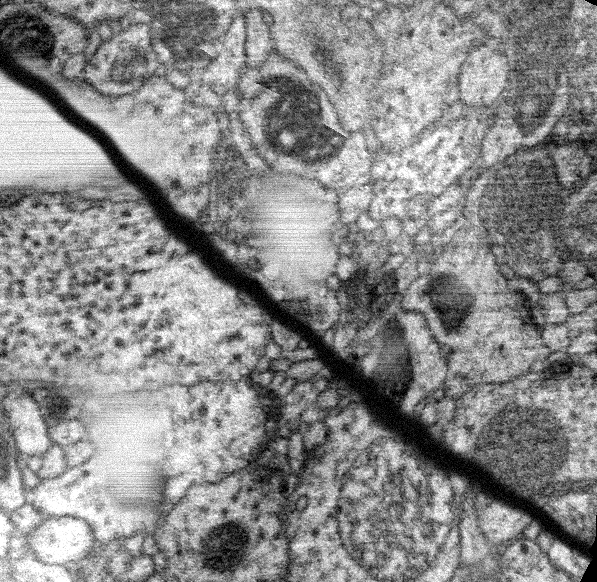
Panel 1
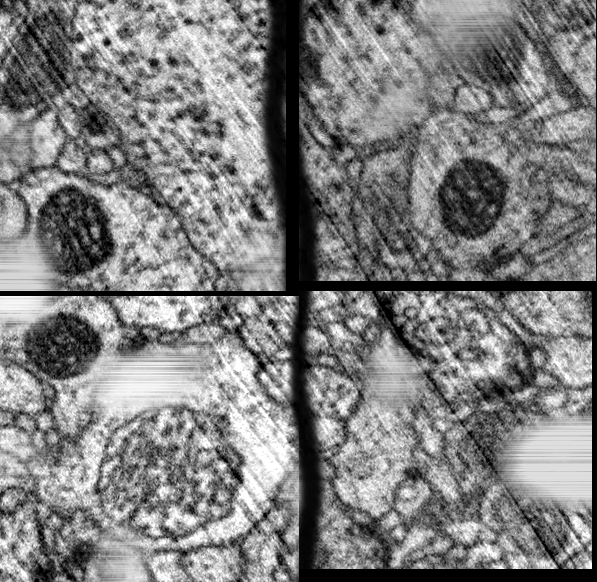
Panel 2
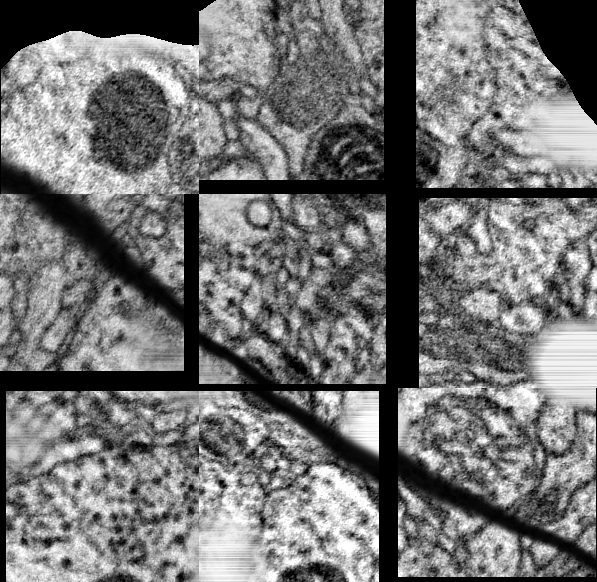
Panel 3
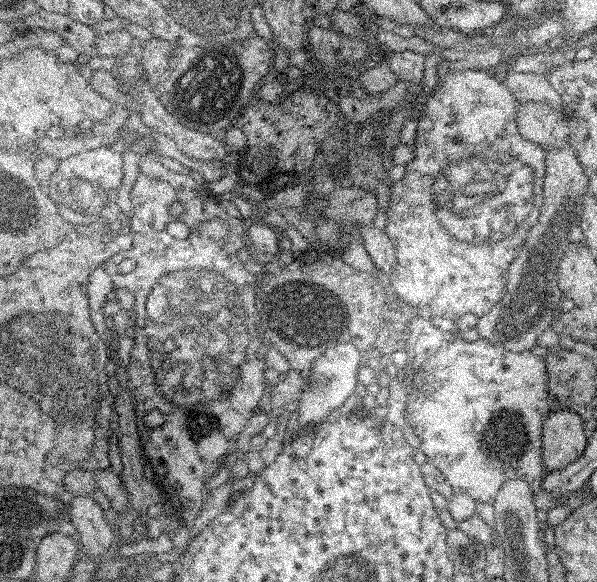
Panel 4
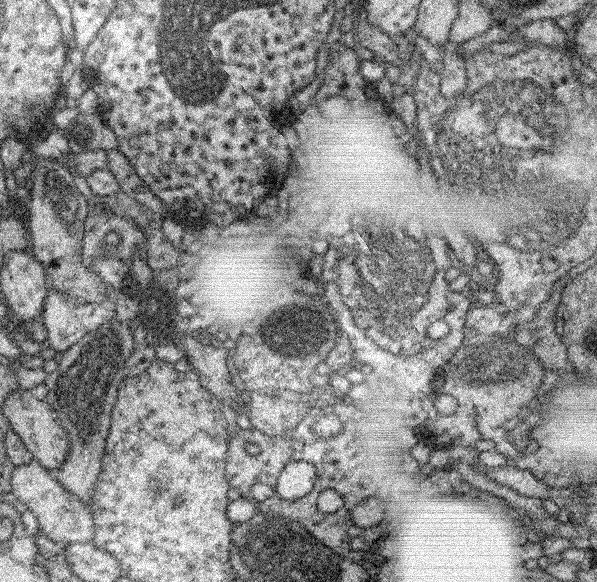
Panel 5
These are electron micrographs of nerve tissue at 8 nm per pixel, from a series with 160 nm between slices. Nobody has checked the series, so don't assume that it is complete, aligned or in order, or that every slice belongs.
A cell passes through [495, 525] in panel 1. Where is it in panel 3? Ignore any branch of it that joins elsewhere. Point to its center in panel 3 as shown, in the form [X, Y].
[556, 428]

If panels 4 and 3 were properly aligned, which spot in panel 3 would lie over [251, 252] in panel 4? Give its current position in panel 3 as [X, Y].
[263, 322]

